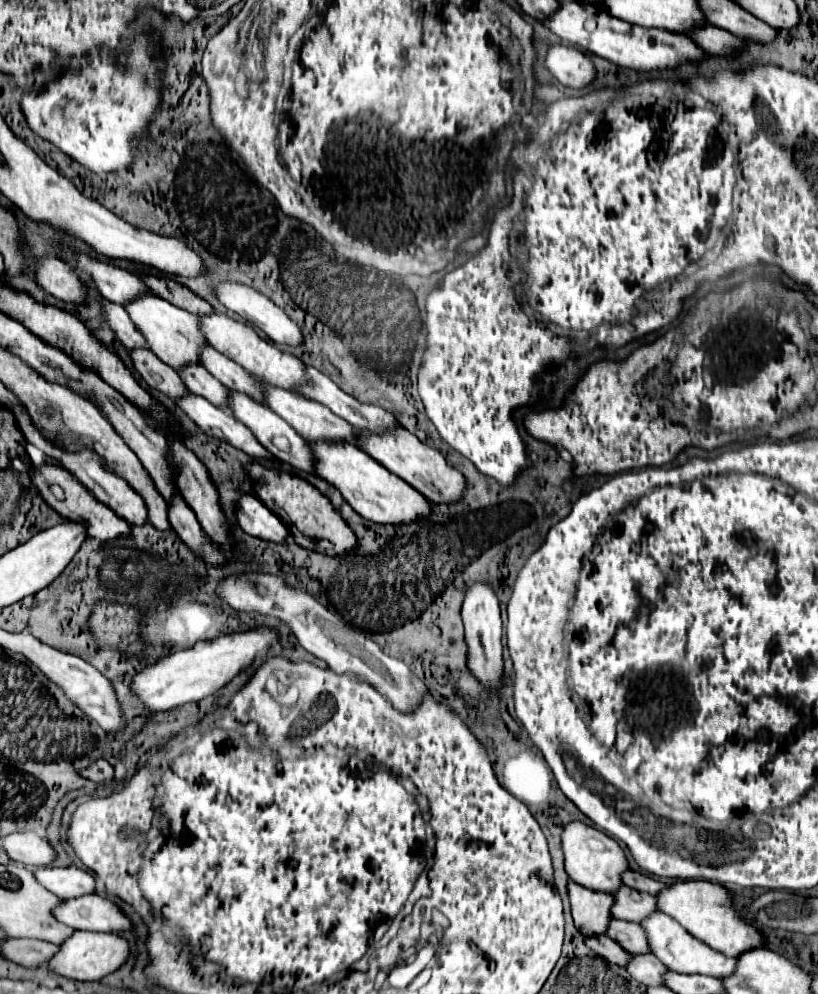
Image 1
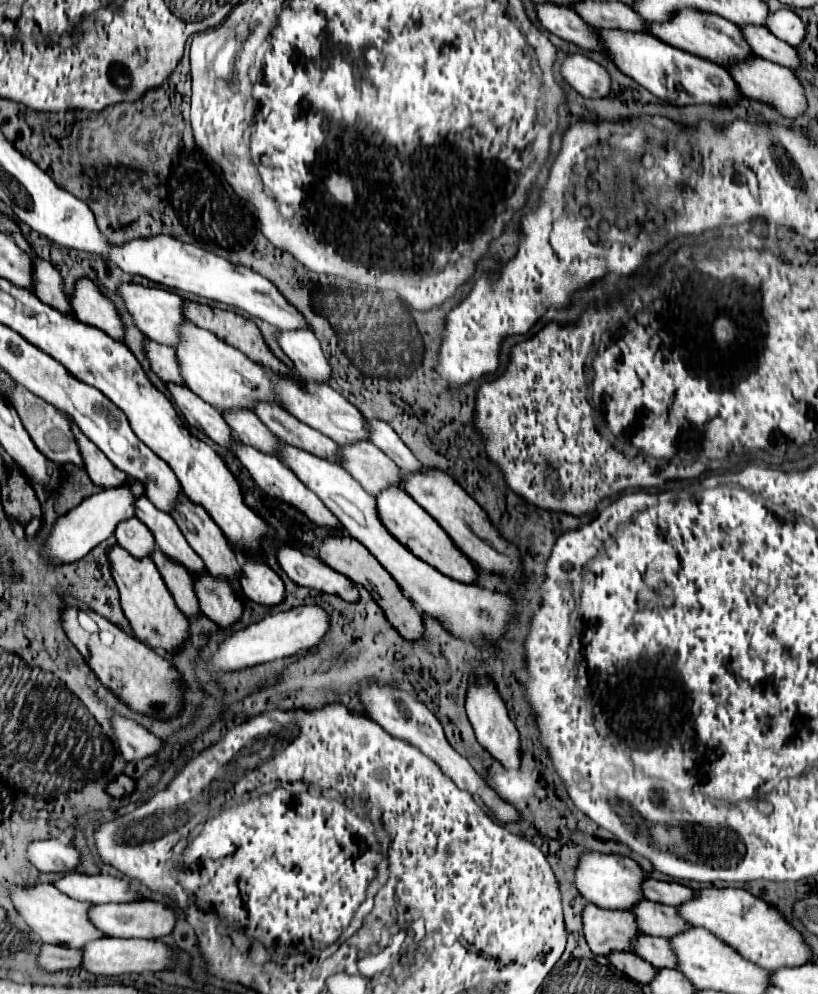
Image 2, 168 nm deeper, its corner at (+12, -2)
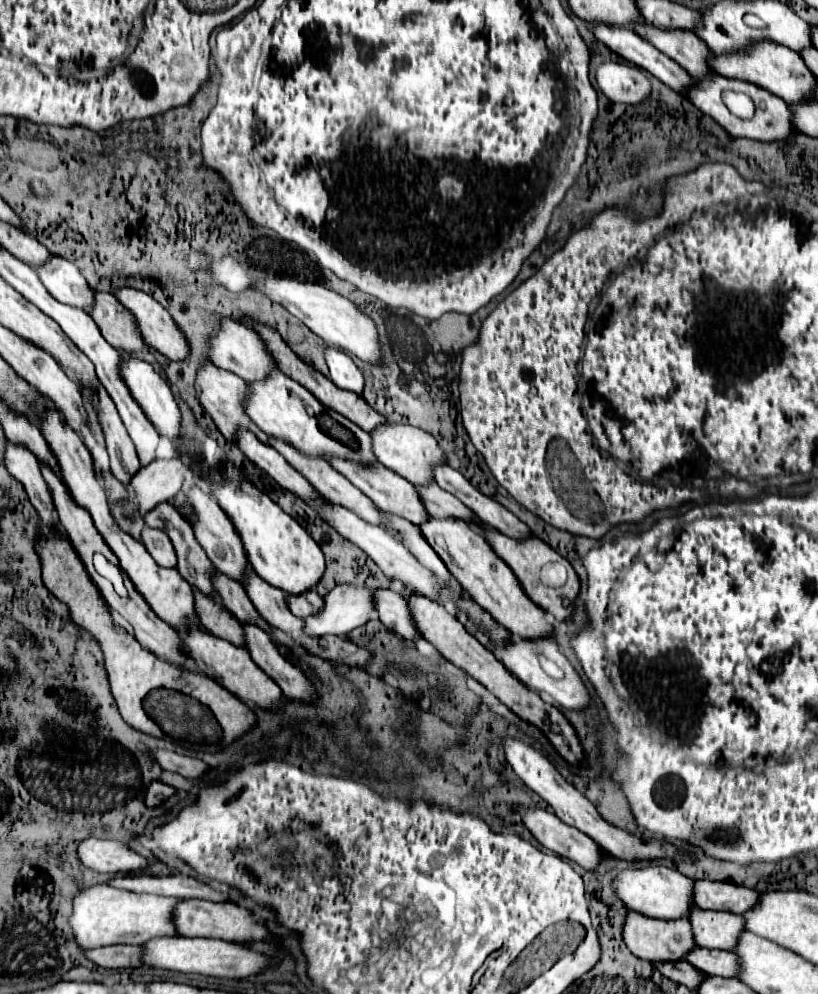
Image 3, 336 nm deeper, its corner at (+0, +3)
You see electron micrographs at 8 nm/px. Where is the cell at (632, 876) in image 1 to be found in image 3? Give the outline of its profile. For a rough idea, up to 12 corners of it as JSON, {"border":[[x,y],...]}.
{"border":[[693,882],[697,908],[741,914],[757,892],[731,882]]}

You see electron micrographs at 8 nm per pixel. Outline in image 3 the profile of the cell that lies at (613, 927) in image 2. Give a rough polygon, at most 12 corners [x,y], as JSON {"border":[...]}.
{"border":[[629,910],[623,944],[649,962],[693,948],[689,922]]}

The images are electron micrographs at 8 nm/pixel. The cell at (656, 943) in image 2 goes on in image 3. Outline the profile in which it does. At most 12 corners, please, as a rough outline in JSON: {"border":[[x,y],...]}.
{"border":[[695,946],[683,956],[693,968],[733,978],[733,954]]}

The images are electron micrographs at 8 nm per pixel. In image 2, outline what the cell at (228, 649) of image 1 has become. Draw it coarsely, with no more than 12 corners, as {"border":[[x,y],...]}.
{"border":[[321,605],[265,617],[233,633],[207,661],[237,671],[285,659],[323,641]]}

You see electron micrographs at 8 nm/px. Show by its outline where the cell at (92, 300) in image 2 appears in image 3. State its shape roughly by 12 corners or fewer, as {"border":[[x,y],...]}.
{"border":[[125,286],[113,296],[149,348],[183,360],[189,346],[169,312]]}

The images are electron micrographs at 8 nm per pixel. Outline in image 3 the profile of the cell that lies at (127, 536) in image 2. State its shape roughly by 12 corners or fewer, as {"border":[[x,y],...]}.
{"border":[[143,528],[141,542],[159,566],[177,566],[169,536]]}

